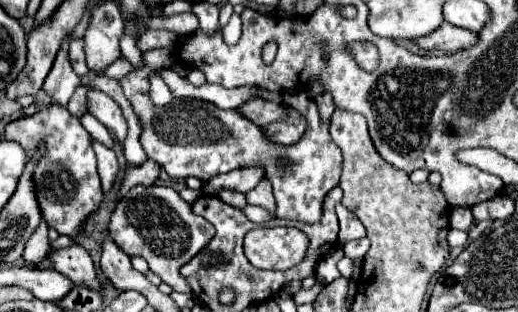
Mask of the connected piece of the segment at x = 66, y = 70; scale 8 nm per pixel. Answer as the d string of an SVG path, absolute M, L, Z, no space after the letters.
M71 33L65 35L61 49L53 61L53 67L45 79L43 89L53 97L55 103L59 105L67 105L67 101L71 99L73 91L81 85L81 77L73 71L71 61L69 61L69 43L71 43Z

